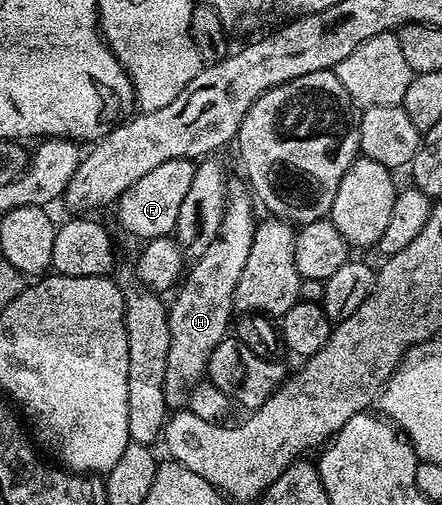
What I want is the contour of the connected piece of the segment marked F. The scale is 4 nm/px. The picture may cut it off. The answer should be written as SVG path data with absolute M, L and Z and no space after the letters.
M173 159L144 173L144 177L140 177L140 181L136 181L136 185L128 188L116 201L119 225L128 234L135 235L138 241L173 236L176 216L180 214L180 205L192 186L195 166L195 160L192 159Z

